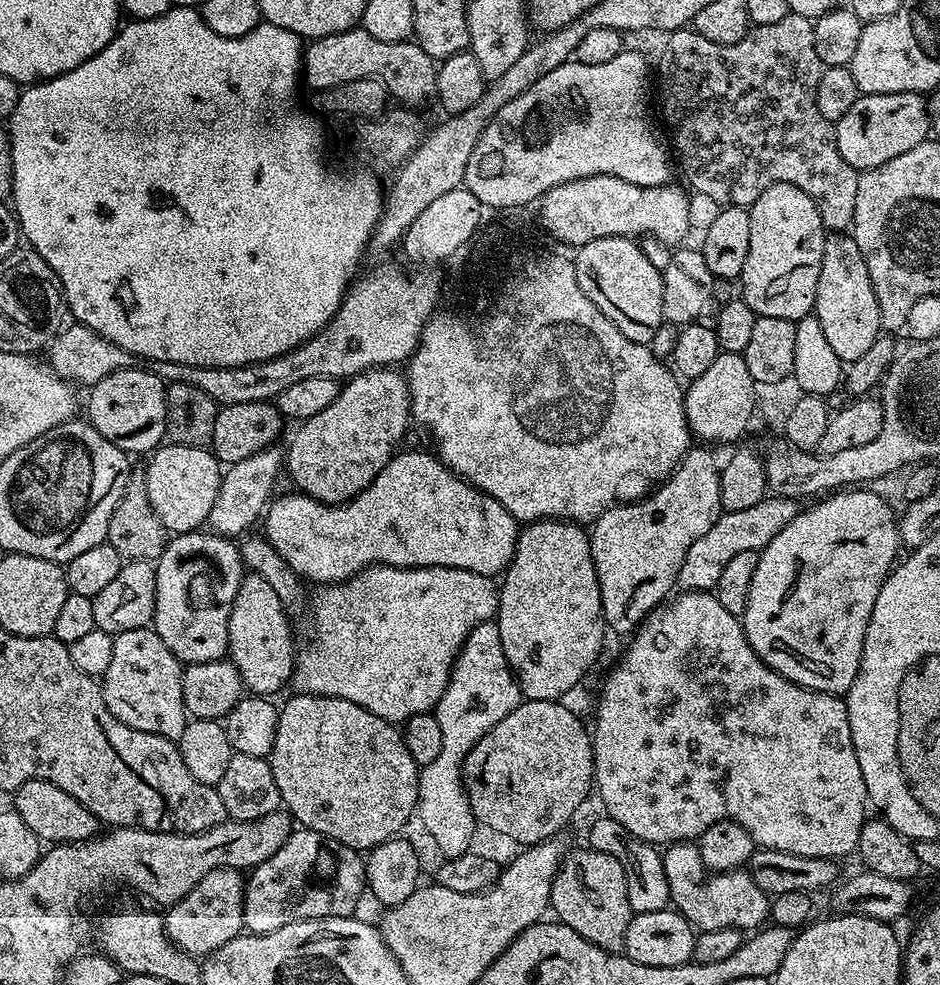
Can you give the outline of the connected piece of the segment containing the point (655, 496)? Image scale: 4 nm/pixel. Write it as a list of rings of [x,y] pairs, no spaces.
[[[693,446],[680,459],[680,465],[672,471],[671,476],[663,481],[655,491],[645,496],[642,500],[621,502],[614,508],[606,509],[591,525],[588,541],[590,542],[590,550],[592,551],[594,570],[598,574],[598,586],[600,587],[600,597],[602,598],[604,622],[611,631],[613,628],[616,632],[631,633],[633,630],[639,628],[641,622],[644,621],[644,617],[653,608],[659,608],[661,604],[669,599],[670,593],[677,587],[676,579],[678,578],[678,570],[682,570],[682,561],[686,558],[686,550],[690,550],[690,546],[694,546],[694,542],[698,542],[698,538],[702,538],[702,534],[706,534],[706,530],[710,530],[710,526],[714,526],[714,522],[718,522],[718,518],[720,517],[722,511],[720,506],[720,470],[721,465],[718,463],[718,460],[716,464],[715,458],[706,449]]]

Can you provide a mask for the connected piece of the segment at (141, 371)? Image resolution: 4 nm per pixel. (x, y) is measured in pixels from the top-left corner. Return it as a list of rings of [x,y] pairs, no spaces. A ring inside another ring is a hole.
[[[147,367],[119,368],[114,374],[91,385],[88,396],[88,423],[102,434],[118,450],[135,454],[151,453],[165,443],[168,423],[166,422],[166,384],[159,380]]]

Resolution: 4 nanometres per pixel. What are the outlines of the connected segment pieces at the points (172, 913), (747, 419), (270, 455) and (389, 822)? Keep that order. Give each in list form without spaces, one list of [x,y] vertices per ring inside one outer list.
[[[219,868],[206,874],[179,902],[163,913],[164,929],[168,936],[186,954],[206,958],[214,950],[226,946],[230,938],[241,935],[244,926],[244,890],[246,876],[235,868]]]
[[[721,352],[713,364],[684,388],[684,409],[693,437],[728,444],[752,424],[755,417],[758,386],[750,378],[750,369],[739,352]]]
[[[276,446],[266,448],[250,458],[229,465],[223,471],[217,497],[214,498],[213,509],[210,510],[206,523],[213,535],[231,540],[241,537],[251,529],[249,527],[255,521],[257,523],[261,519],[273,495],[272,488],[278,472],[284,466],[283,451],[278,449]]]
[[[292,694],[285,702],[284,708],[279,709],[276,724],[276,737],[274,738],[272,753],[270,755],[274,782],[280,791],[283,807],[289,816],[300,828],[309,828],[318,834],[326,834],[326,838],[334,838],[334,842],[342,842],[346,846],[357,850],[371,850],[378,847],[382,842],[399,837],[400,832],[408,824],[408,819],[413,819],[420,803],[418,794],[418,778],[420,777],[421,765],[414,762],[410,750],[404,741],[403,731],[389,720],[378,718],[378,714],[370,714],[362,706],[354,702],[346,702],[346,698],[334,698],[333,696],[310,696],[307,694]]]

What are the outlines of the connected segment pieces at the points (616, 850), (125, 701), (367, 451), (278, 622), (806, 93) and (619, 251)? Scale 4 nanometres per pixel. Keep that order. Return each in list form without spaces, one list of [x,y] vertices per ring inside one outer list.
[[[607,814],[600,817],[588,828],[587,847],[610,854],[622,862],[626,874],[626,898],[630,898],[630,906],[633,913],[657,912],[668,908],[670,904],[670,888],[666,882],[666,870],[661,849],[655,844],[648,844],[645,840],[639,840],[629,836],[614,818]]]
[[[152,626],[126,630],[113,636],[112,641],[114,655],[102,677],[104,701],[110,714],[134,730],[179,741],[182,730],[186,730],[190,719],[182,702],[184,668],[180,661],[170,654],[166,642],[158,638],[155,627]]]
[[[385,366],[383,368],[373,368],[367,372],[360,373],[359,376],[351,377],[341,387],[338,398],[334,398],[334,402],[330,402],[330,406],[326,406],[326,410],[322,410],[319,414],[314,414],[314,418],[303,421],[299,425],[300,428],[296,432],[296,437],[292,440],[292,445],[286,448],[286,472],[292,475],[292,480],[297,484],[299,491],[306,496],[312,496],[316,500],[321,500],[324,504],[339,506],[346,504],[348,501],[353,500],[359,492],[366,490],[366,486],[370,486],[370,482],[374,482],[374,478],[378,478],[378,474],[384,467],[391,462],[394,453],[397,451],[400,439],[404,436],[404,431],[407,430],[408,424],[410,425],[410,397],[408,394],[408,381],[403,375],[400,376],[399,371],[393,370],[391,367]]]
[[[245,575],[230,610],[227,659],[236,667],[245,689],[253,696],[272,698],[275,692],[289,687],[297,653],[294,648],[292,652],[292,628],[288,623],[290,617],[282,602],[278,602],[274,586],[261,576]]]
[[[789,14],[786,18],[782,18],[782,22],[749,27],[746,38],[742,38],[742,42],[734,42],[730,46],[710,42],[688,26],[678,28],[675,32],[669,32],[665,39],[668,41],[664,44],[664,53],[660,56],[660,100],[664,103],[664,120],[668,123],[669,130],[672,131],[670,140],[674,145],[675,155],[678,157],[679,171],[680,168],[684,171],[684,176],[688,179],[689,184],[687,187],[693,193],[695,193],[694,191],[701,192],[706,199],[713,200],[716,206],[751,206],[760,197],[762,190],[766,190],[772,184],[793,184],[816,203],[825,229],[829,233],[840,234],[852,227],[854,197],[858,194],[860,172],[854,166],[850,166],[846,162],[846,158],[842,158],[842,154],[838,154],[833,121],[822,118],[822,114],[818,114],[816,87],[822,65],[818,58],[818,50],[814,50],[812,26],[813,21]]]
[[[607,236],[606,238],[594,238],[594,242],[586,242],[575,249],[574,263],[578,274],[578,286],[582,286],[582,294],[626,334],[639,344],[651,345],[652,339],[658,334],[658,330],[665,323],[662,314],[662,282],[664,273],[655,268],[646,254],[643,253],[641,245],[635,239],[627,236]]]

